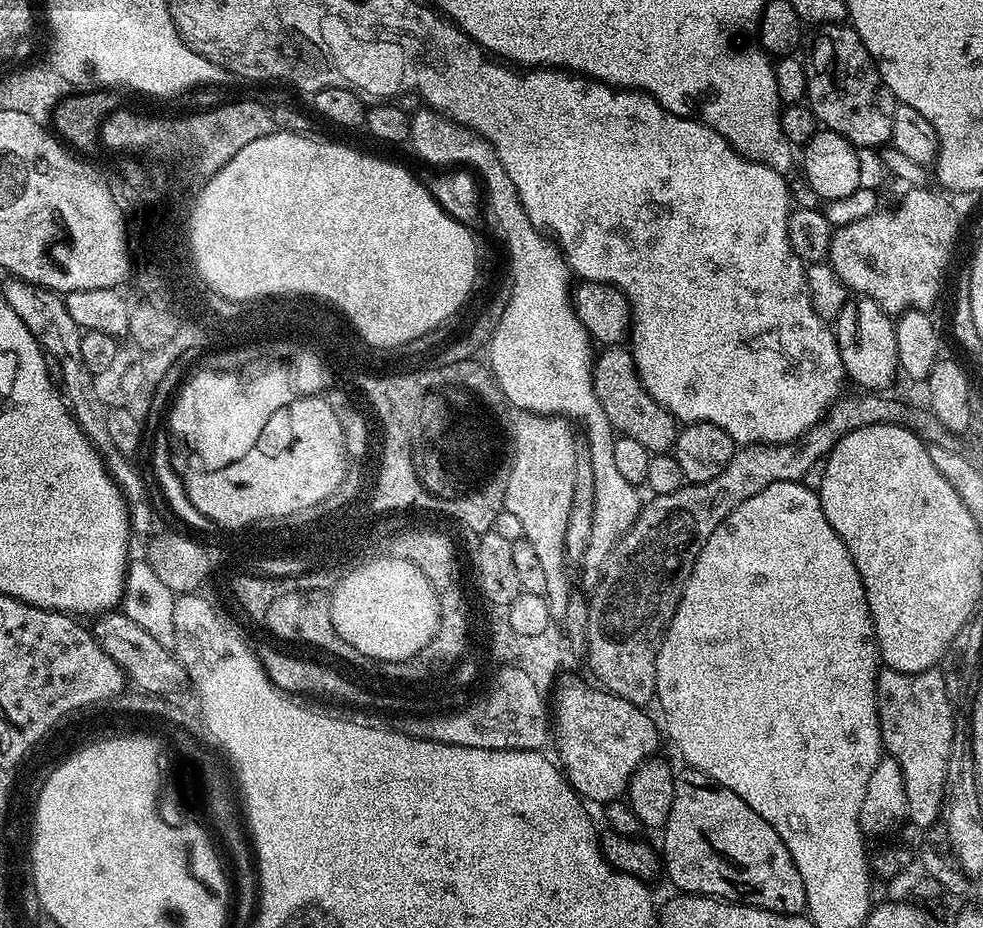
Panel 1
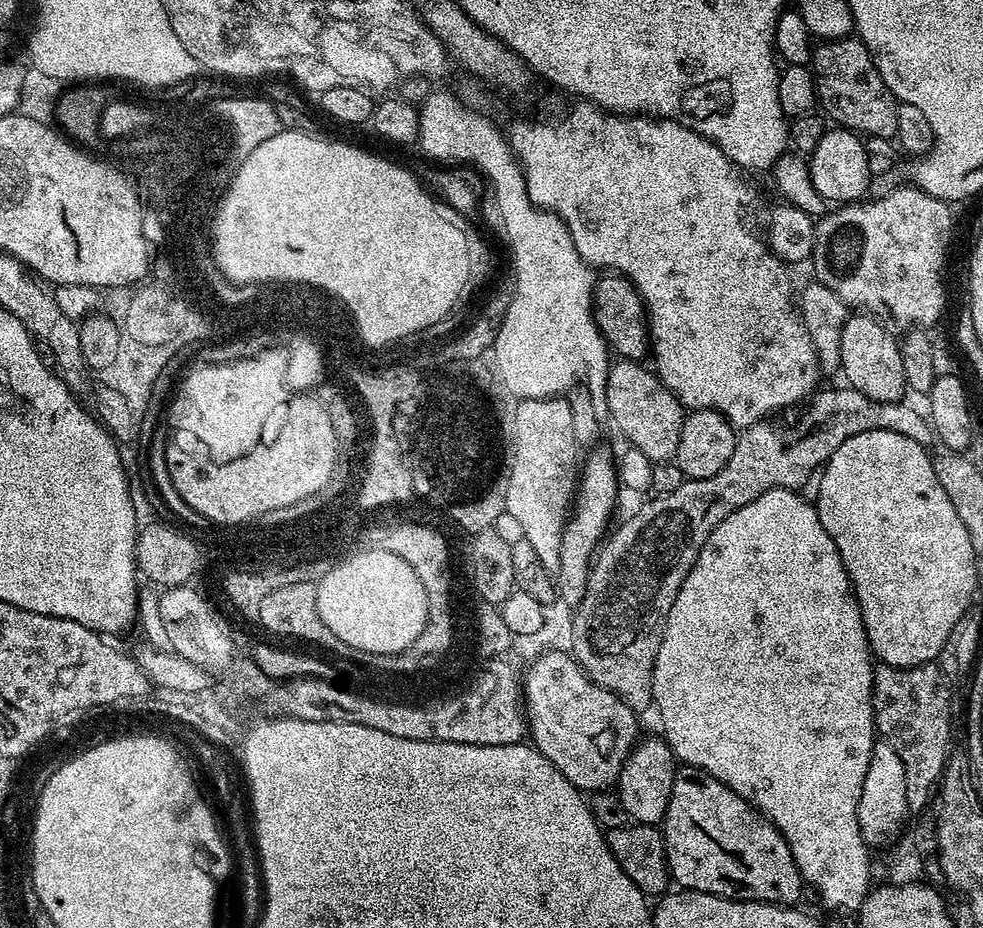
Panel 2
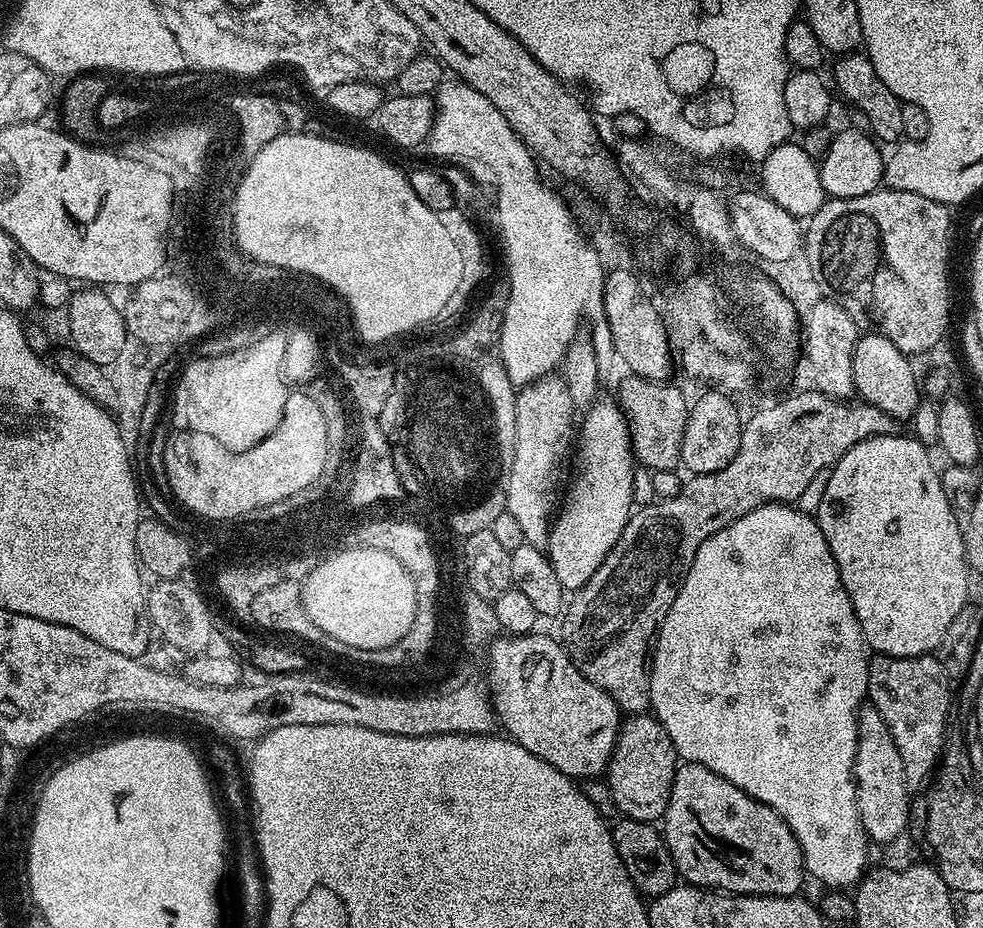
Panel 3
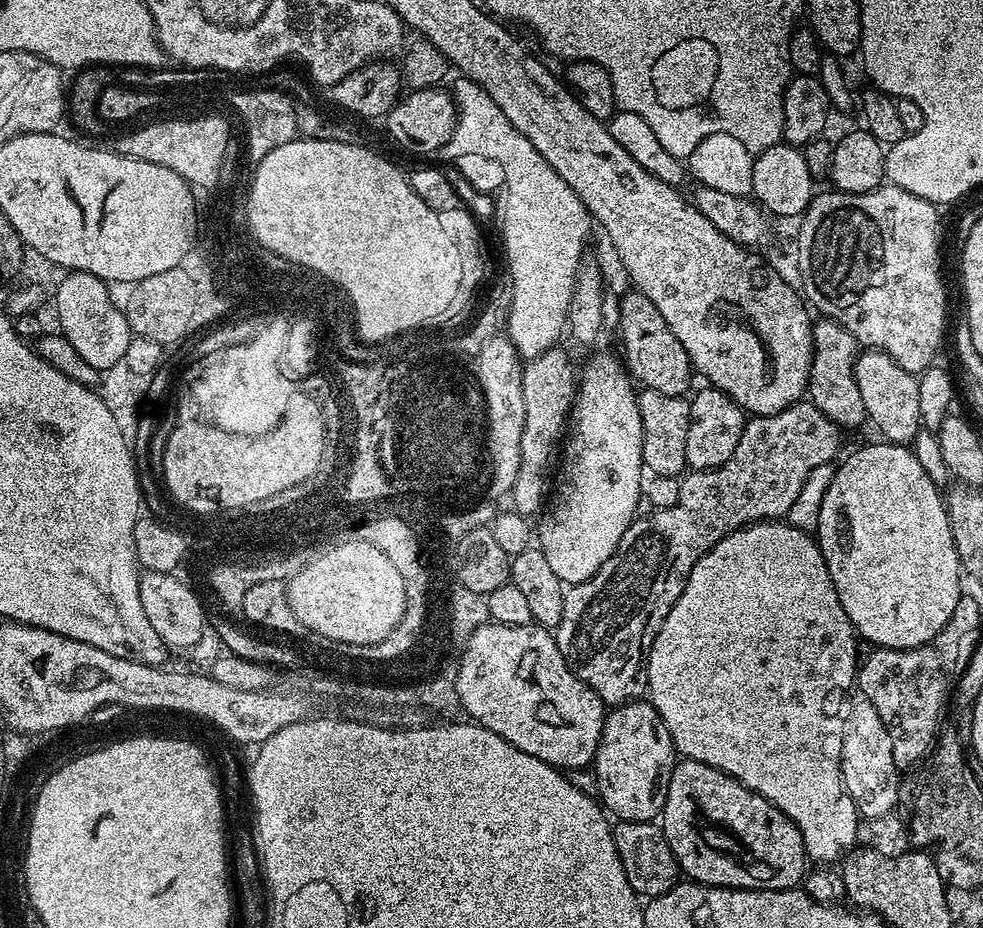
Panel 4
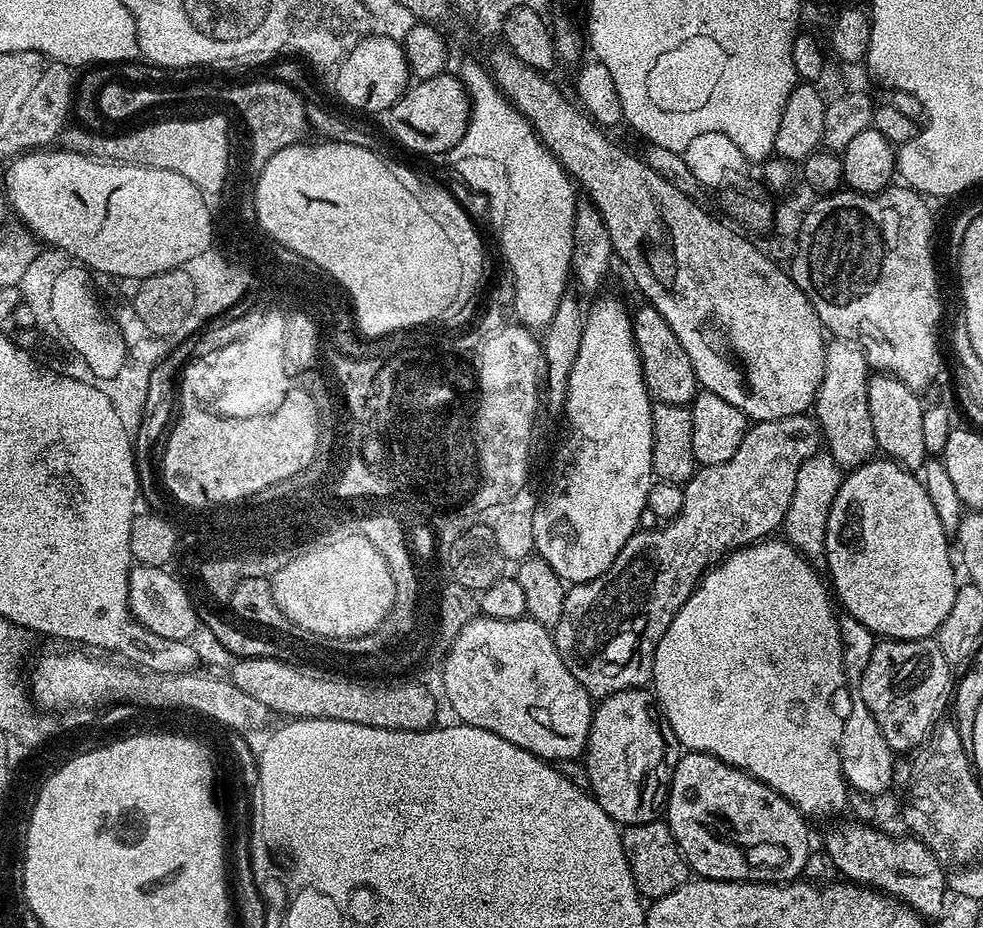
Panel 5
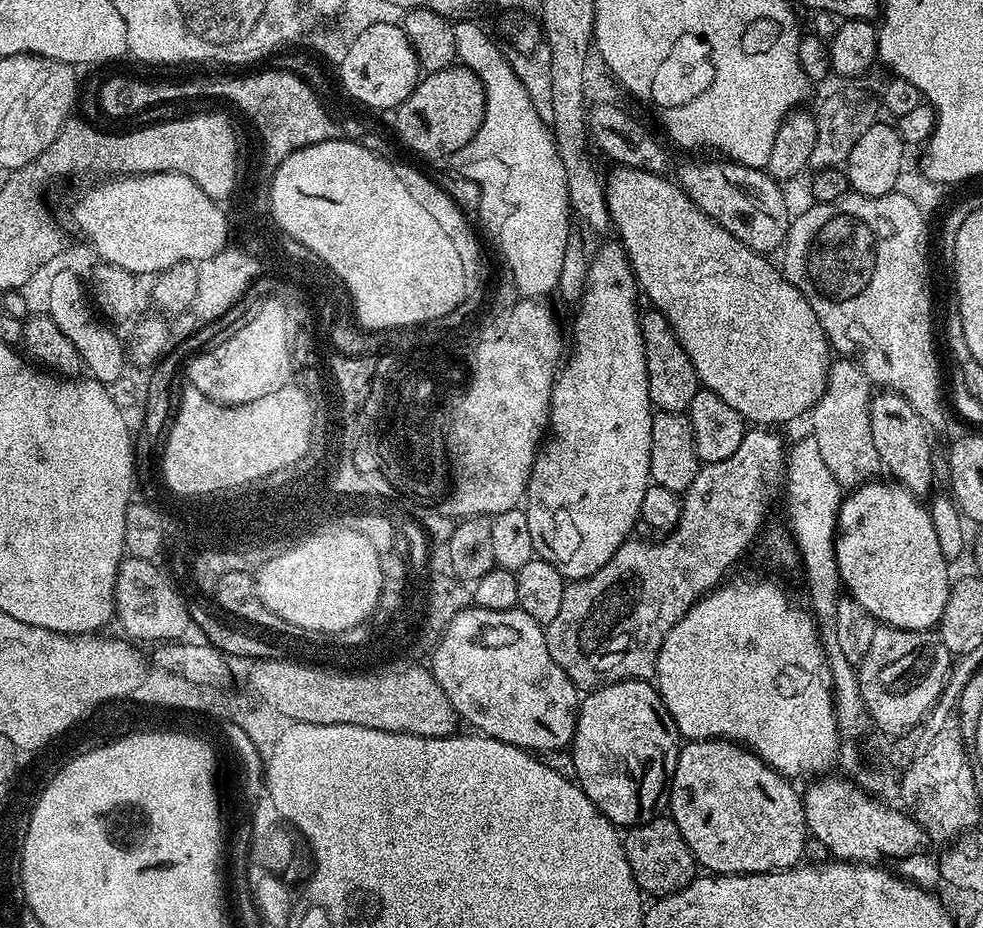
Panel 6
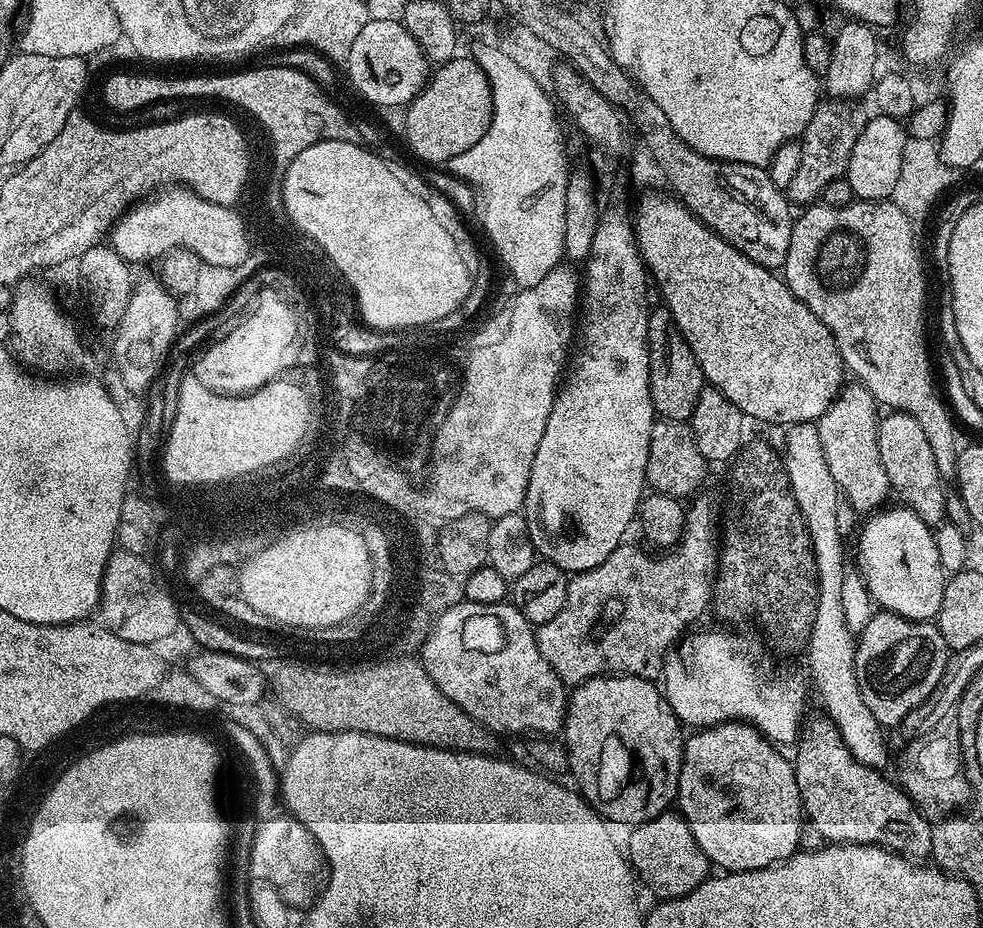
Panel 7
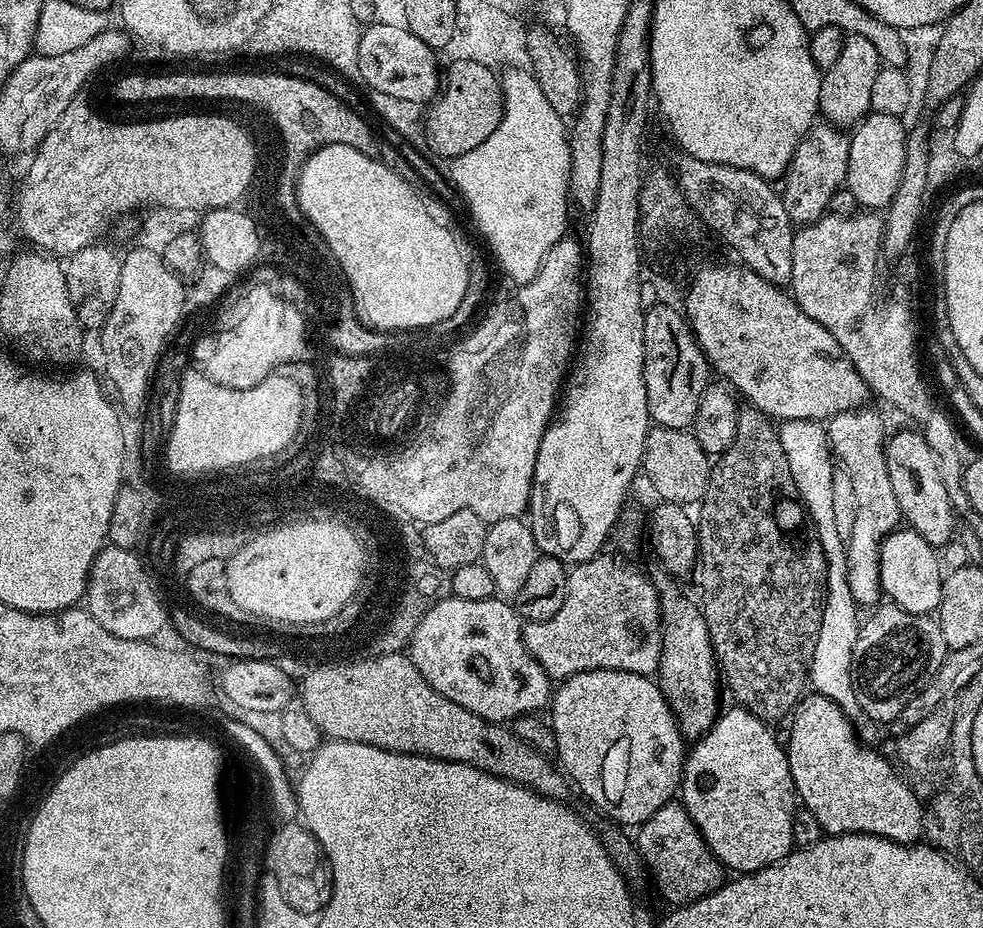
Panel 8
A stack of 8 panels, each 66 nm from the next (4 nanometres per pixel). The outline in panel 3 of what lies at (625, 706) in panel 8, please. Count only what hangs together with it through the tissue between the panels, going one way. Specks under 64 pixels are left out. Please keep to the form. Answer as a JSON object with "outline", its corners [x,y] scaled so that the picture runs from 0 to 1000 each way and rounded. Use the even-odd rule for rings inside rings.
{"outline":[[[640,770],[632,779],[631,794],[627,797],[616,833],[616,844],[621,847],[621,856],[625,856],[628,876],[641,884],[670,885],[680,871],[689,827],[686,800],[682,800],[682,791],[678,791],[666,770]]]}

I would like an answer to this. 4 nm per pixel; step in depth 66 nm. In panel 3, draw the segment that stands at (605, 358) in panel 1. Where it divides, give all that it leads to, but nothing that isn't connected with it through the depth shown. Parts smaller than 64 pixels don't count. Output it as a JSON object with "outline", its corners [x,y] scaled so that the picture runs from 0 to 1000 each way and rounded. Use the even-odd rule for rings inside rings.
{"outline":[[[642,403],[636,406],[631,414],[629,434],[634,440],[635,447],[639,449],[646,495],[663,509],[689,508],[693,503],[694,468],[698,468],[701,428],[696,428],[695,420],[687,418],[687,413],[684,412],[662,409]]]}

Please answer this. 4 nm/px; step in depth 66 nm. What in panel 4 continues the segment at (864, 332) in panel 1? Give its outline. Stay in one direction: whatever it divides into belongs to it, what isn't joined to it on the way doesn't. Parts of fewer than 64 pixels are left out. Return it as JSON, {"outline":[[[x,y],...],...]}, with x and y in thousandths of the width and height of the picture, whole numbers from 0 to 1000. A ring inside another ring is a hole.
{"outline":[[[879,377],[871,385],[871,411],[873,425],[877,425],[879,447],[896,466],[904,478],[927,480],[938,462],[934,420],[935,412],[929,402],[918,399],[909,386],[900,379]]]}

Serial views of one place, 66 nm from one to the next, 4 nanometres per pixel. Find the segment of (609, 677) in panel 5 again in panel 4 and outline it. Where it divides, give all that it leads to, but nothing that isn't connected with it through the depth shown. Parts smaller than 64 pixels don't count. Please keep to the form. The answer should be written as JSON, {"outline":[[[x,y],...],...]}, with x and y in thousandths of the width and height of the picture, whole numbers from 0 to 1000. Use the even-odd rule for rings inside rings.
{"outline":[[[811,433],[804,436],[800,442],[788,444],[782,448],[765,448],[757,458],[755,472],[747,484],[747,490],[743,492],[743,498],[739,498],[733,504],[723,504],[717,509],[701,508],[692,517],[693,534],[688,544],[681,547],[668,547],[660,557],[644,560],[643,566],[637,571],[637,575],[633,575],[633,584],[629,584],[629,593],[625,593],[625,597],[615,606],[612,614],[608,614],[608,619],[604,619],[596,627],[583,629],[575,637],[572,670],[566,673],[564,684],[568,700],[572,700],[583,726],[592,735],[596,735],[596,739],[600,739],[606,745],[614,753],[615,760],[630,761],[639,758],[641,754],[652,753],[659,744],[659,702],[663,695],[663,690],[669,683],[673,670],[678,670],[678,662],[682,662],[686,649],[690,649],[690,644],[702,623],[702,614],[706,614],[710,601],[714,601],[714,597],[723,593],[730,583],[739,580],[745,573],[750,573],[753,569],[759,569],[761,566],[770,563],[793,560],[801,557],[804,545],[808,545],[808,537],[812,537],[816,524],[820,524],[820,515],[825,509],[832,506],[832,502],[837,500],[846,500],[856,490],[855,470],[857,470],[857,462],[843,448],[836,446],[836,442],[825,433]]]}

